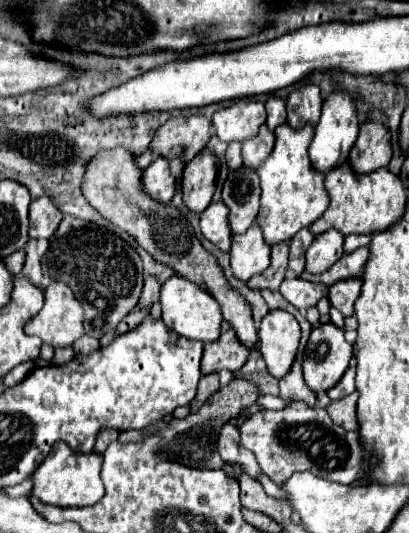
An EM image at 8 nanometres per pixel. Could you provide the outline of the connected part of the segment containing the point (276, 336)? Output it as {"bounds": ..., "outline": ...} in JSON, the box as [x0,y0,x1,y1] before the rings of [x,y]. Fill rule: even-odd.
{"bounds":[260,310,300,378],"outline":[[[270,310],[260,324],[260,352],[266,360],[268,372],[274,378],[282,378],[296,356],[300,342],[298,320],[286,310]]]}

